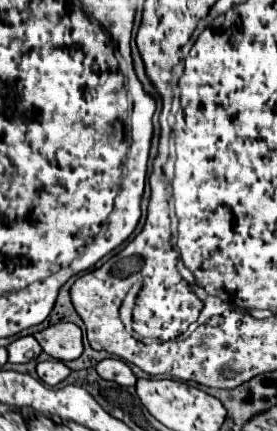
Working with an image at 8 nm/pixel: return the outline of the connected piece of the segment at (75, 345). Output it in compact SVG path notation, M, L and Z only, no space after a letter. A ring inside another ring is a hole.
M57 322L37 334L33 334L41 344L43 352L51 358L69 362L81 356L83 342L81 342L81 328L71 322Z

